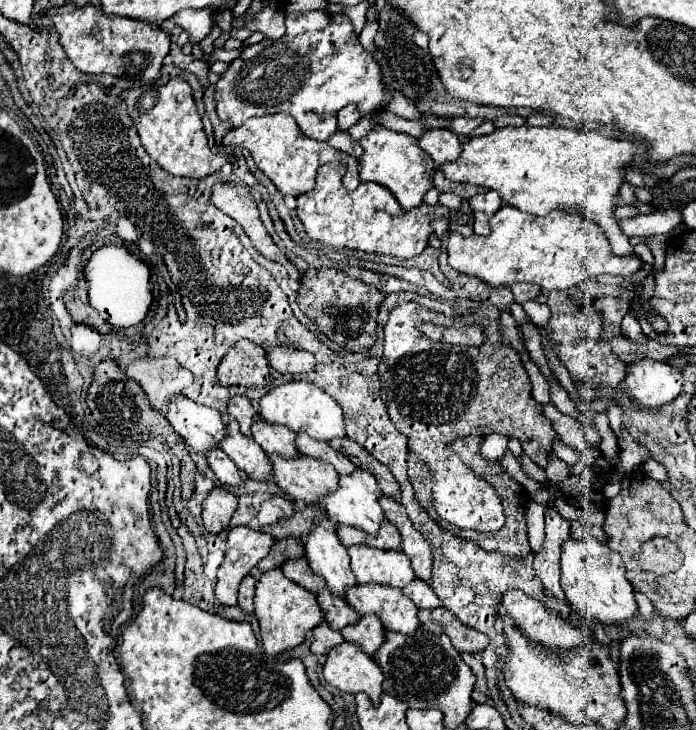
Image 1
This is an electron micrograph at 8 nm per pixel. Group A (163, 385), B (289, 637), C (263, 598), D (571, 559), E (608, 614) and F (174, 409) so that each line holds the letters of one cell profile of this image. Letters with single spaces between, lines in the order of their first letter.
A
B C
D E
F

